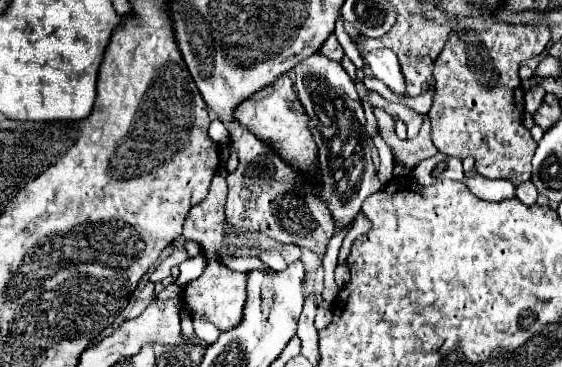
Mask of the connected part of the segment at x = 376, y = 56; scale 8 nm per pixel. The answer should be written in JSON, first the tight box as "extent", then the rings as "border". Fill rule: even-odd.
{"extent":[353,36,405,96],"border":[[[361,36],[353,38],[353,44],[357,46],[359,54],[363,56],[365,64],[371,68],[373,76],[377,80],[381,80],[383,84],[387,84],[393,92],[405,96],[405,78],[401,74],[401,68],[399,68],[399,60],[397,56],[387,50],[387,48],[381,48],[381,50],[373,50],[373,52],[363,52],[361,50]]]}

